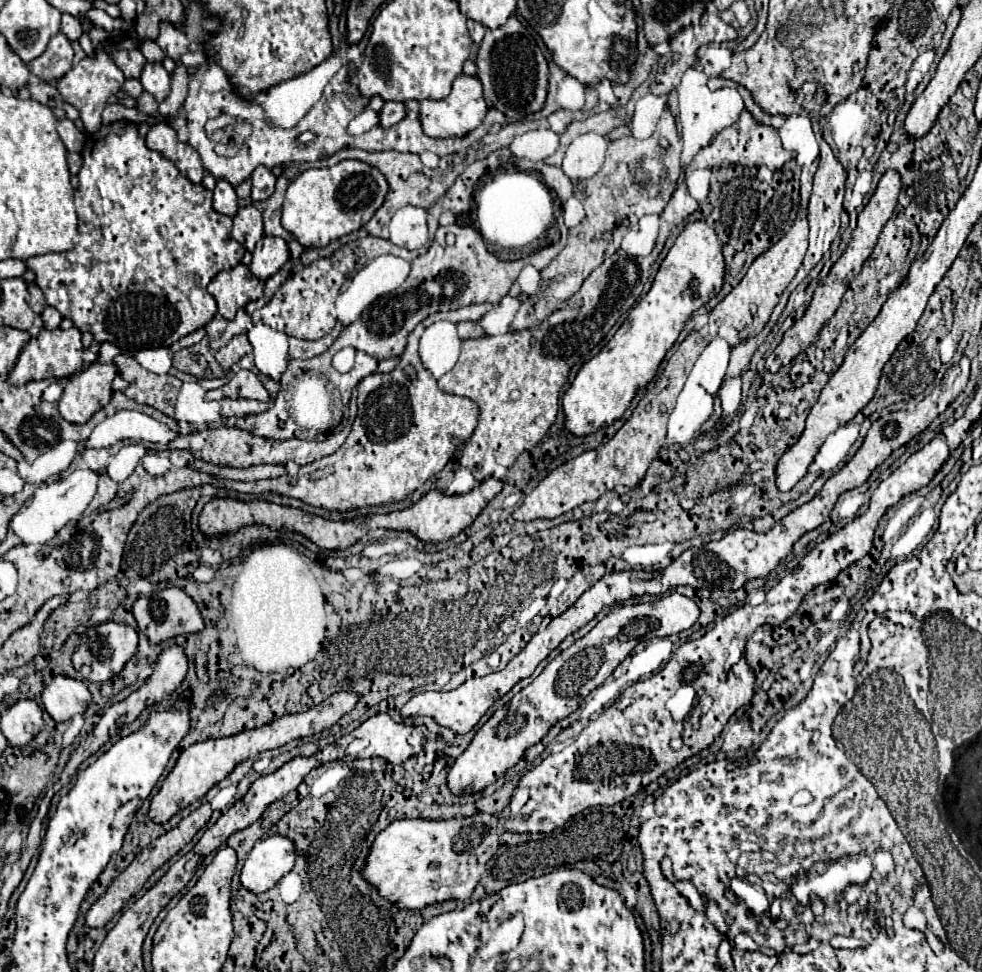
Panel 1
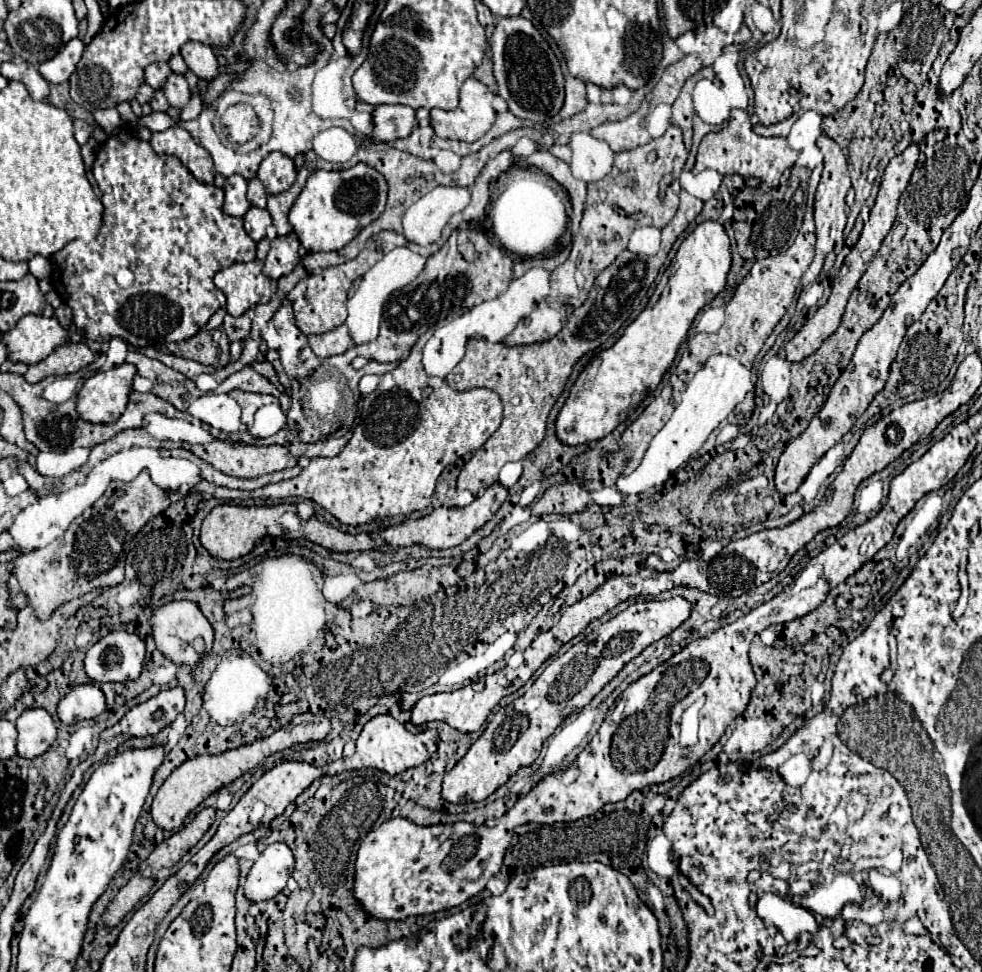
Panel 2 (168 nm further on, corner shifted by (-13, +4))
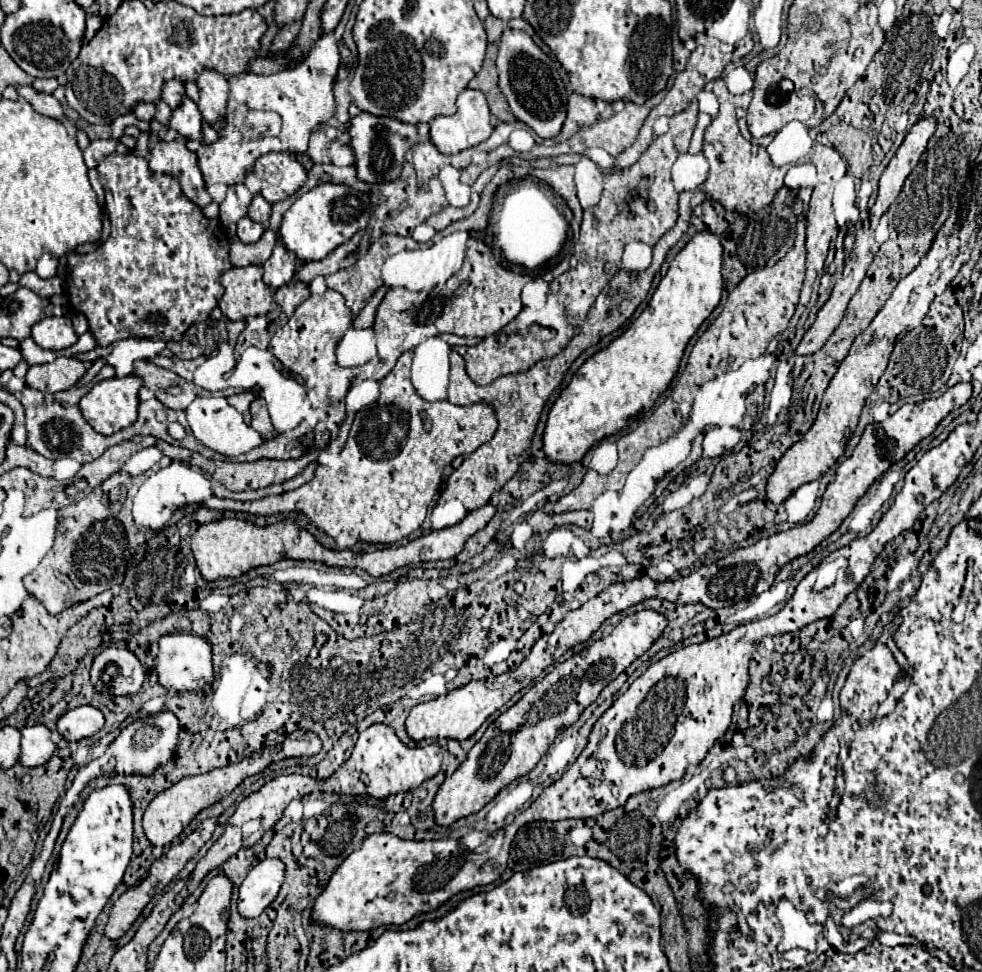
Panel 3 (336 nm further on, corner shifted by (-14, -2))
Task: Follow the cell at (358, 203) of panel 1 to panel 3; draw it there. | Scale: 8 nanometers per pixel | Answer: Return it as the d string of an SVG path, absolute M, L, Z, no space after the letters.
M324 183L316 185L302 197L294 201L294 205L284 213L280 225L280 239L288 251L296 253L300 261L320 261L328 253L332 253L344 241L350 241L358 231L366 229L372 217L374 205L366 191L358 191L350 185Z

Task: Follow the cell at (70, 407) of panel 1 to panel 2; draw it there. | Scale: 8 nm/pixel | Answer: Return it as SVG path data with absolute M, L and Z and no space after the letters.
M123 363L109 371L97 371L77 393L77 413L89 423L115 423L129 401L135 367Z

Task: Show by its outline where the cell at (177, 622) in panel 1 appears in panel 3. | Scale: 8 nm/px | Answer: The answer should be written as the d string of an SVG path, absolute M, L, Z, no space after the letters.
M170 633L162 635L160 641L160 653L158 653L158 679L160 685L172 691L200 691L206 685L212 685L214 673L212 673L212 647L198 635L192 633Z

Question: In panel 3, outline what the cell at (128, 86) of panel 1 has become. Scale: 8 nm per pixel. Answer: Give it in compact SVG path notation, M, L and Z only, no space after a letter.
M146 101L138 103L138 105L134 107L134 115L136 115L138 119L150 121L150 119L154 117L154 103L146 103Z

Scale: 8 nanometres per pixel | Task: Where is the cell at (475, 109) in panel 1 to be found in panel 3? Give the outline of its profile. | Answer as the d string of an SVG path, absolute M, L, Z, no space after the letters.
M464 89L460 95L458 95L458 101L456 101L456 107L458 111L450 117L436 117L430 121L430 141L446 155L450 153L460 153L464 149L470 149L470 147L476 147L478 143L486 141L492 133L492 125L490 125L490 109L488 109L488 103L486 103L486 97L484 93L480 91L474 91L474 89Z

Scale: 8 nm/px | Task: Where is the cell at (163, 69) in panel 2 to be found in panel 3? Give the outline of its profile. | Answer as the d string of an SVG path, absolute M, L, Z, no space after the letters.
M166 81L164 83L164 89L162 89L162 99L174 109L180 105L180 101L184 99L184 83L182 81Z

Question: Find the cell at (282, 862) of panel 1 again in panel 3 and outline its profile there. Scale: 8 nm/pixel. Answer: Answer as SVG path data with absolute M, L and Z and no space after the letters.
M280 859L258 861L238 889L238 911L242 917L258 917L278 895L286 877Z

